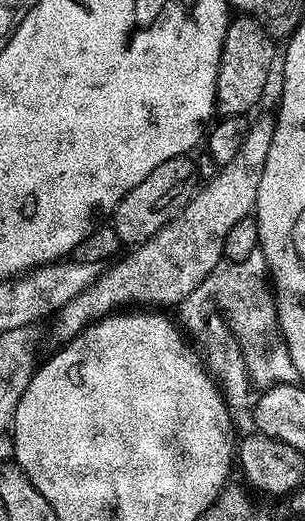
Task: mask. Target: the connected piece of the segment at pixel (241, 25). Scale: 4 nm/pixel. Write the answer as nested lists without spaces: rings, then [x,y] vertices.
[[[235,16],[226,23],[223,32],[223,47],[217,72],[217,88],[215,89],[215,105],[223,116],[243,116],[263,98],[267,90],[267,81],[271,78],[271,65],[276,65],[277,50],[270,30],[257,18]]]

